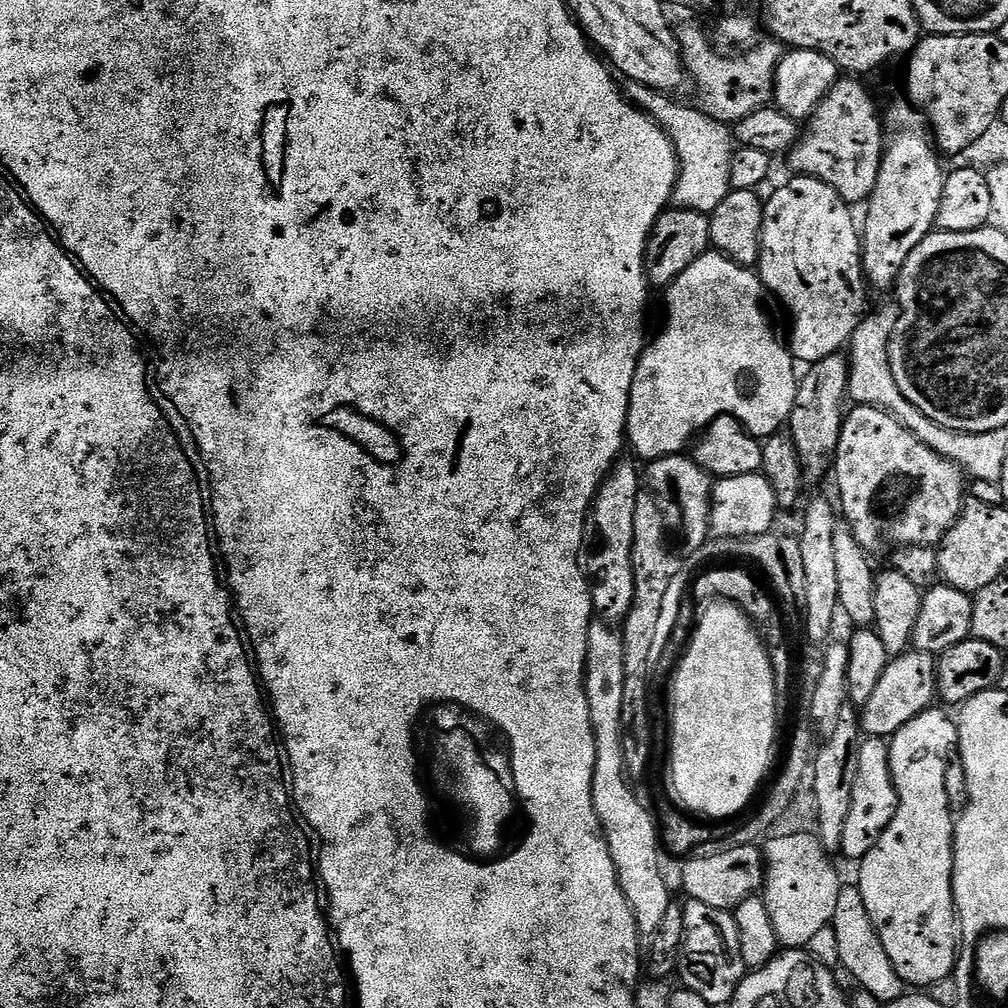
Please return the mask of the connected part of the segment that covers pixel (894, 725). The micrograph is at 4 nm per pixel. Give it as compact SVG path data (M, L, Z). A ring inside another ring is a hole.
M909 650L891 657L886 670L882 670L882 678L878 678L878 686L874 689L874 694L870 694L870 702L862 705L862 711L859 713L863 735L890 738L895 732L902 730L906 722L918 718L918 714L933 707L938 696L937 663L937 657L931 652Z

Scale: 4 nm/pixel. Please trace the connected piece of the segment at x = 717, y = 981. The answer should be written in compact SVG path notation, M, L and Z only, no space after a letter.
M685 899L683 905L684 941L680 947L679 983L694 990L694 994L702 994L702 998L706 998L706 1002L713 1006L731 1005L734 994L746 975L736 917L732 912L705 906L697 900Z

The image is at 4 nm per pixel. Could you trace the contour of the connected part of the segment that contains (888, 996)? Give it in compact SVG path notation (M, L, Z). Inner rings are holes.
M844 884L842 886L831 926L836 932L839 965L848 970L859 987L873 994L882 1004L897 1000L905 993L906 985L898 978L893 963L890 962L886 950L883 949L882 940L874 930L873 923L870 922L870 916L866 912L865 902L857 885Z

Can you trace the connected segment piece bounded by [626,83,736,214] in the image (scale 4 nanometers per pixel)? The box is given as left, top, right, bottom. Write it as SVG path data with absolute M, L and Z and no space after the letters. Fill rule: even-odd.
M629 83L627 87L628 99L663 126L676 148L680 175L676 178L675 203L690 210L709 214L713 212L728 197L728 193L733 191L730 182L730 162L736 149L733 129L710 118L691 103L679 104L671 95L656 92L641 84Z

